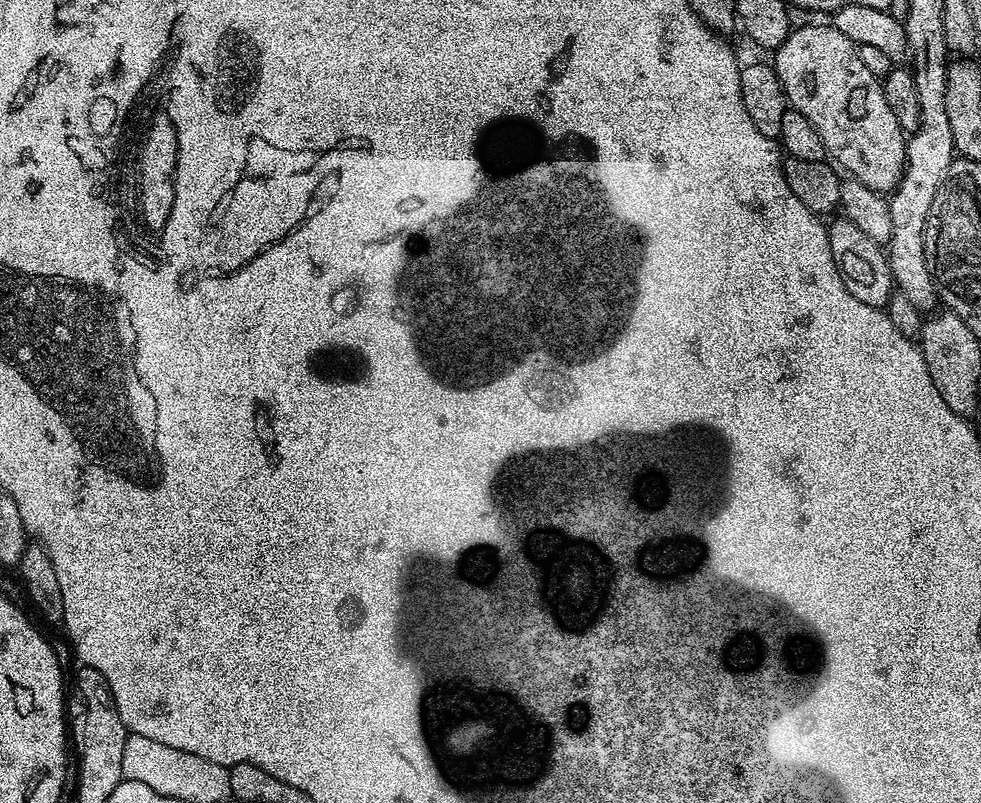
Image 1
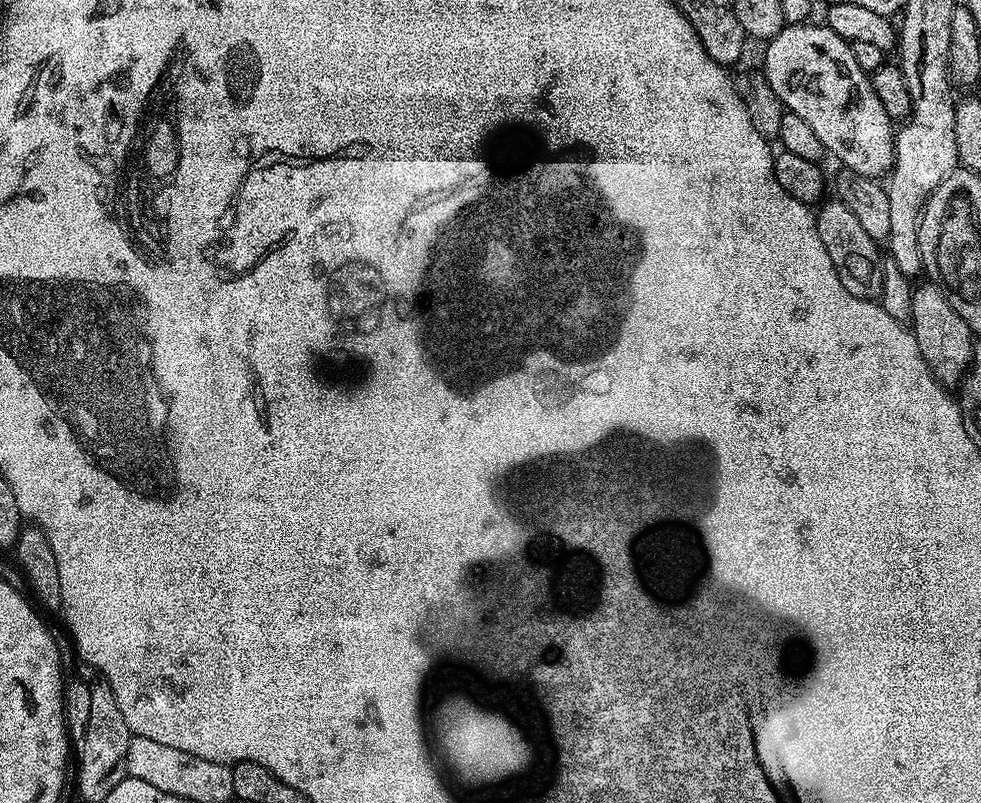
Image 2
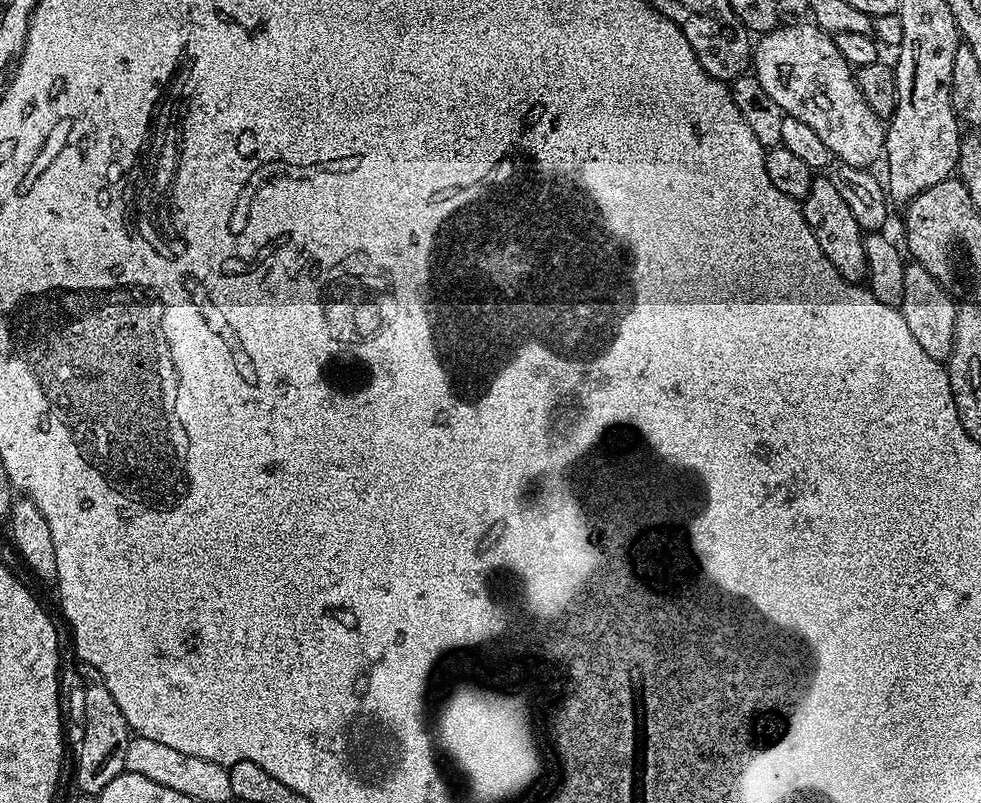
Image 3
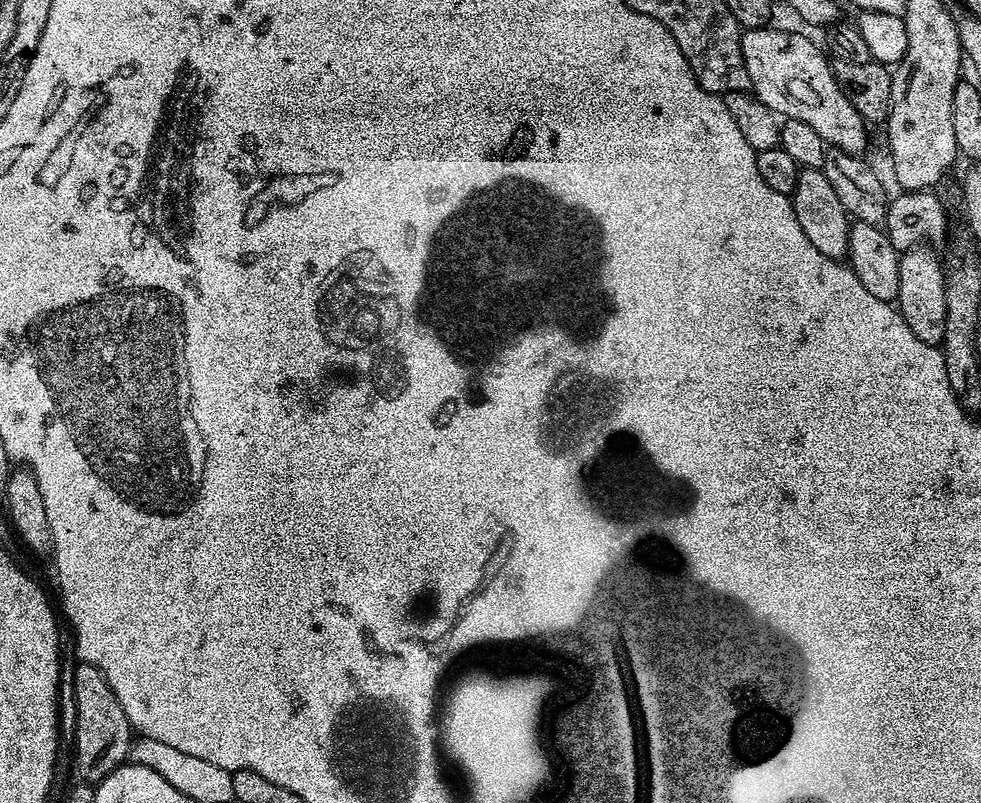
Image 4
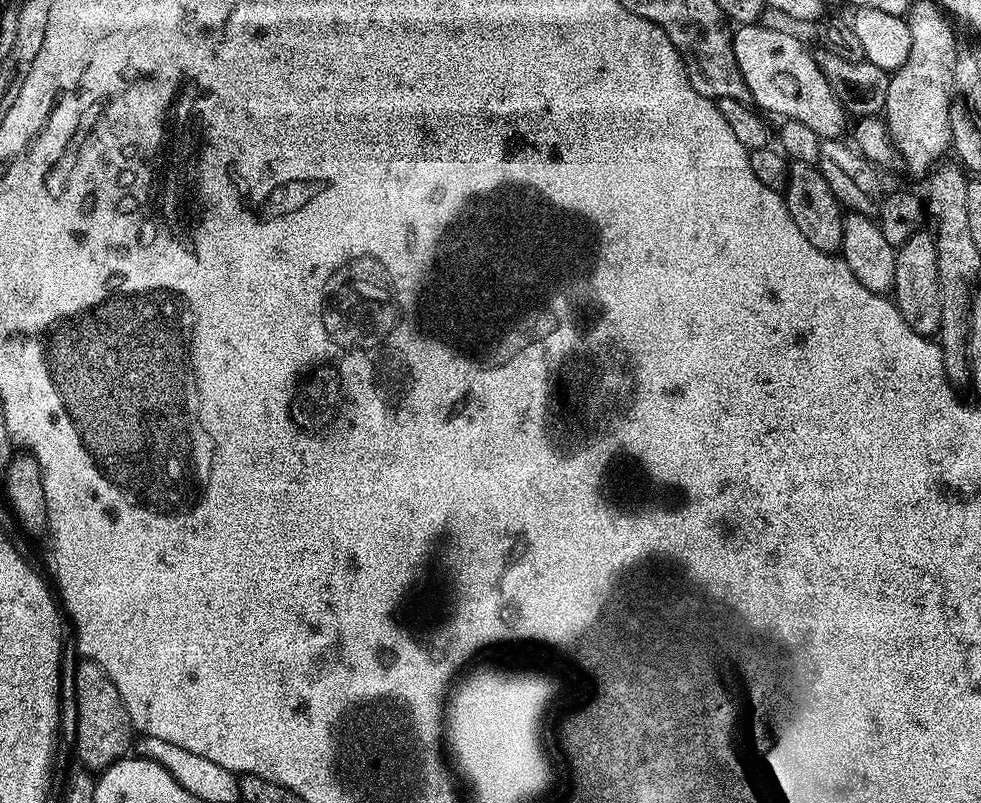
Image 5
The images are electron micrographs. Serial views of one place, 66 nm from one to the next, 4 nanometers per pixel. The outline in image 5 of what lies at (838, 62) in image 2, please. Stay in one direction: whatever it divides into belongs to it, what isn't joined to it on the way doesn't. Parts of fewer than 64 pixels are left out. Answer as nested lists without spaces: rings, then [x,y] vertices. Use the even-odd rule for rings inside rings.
[[[760,22],[741,24],[732,33],[734,58],[737,59],[738,70],[741,71],[742,78],[749,88],[751,103],[765,113],[777,112],[784,120],[806,122],[806,126],[810,126],[810,130],[814,130],[814,134],[818,134],[821,138],[839,137],[846,119],[844,106],[834,94],[834,90],[830,90],[822,70],[818,70],[815,55],[810,48],[808,52],[807,46],[798,37],[791,36],[780,28],[763,28],[762,25]]]

